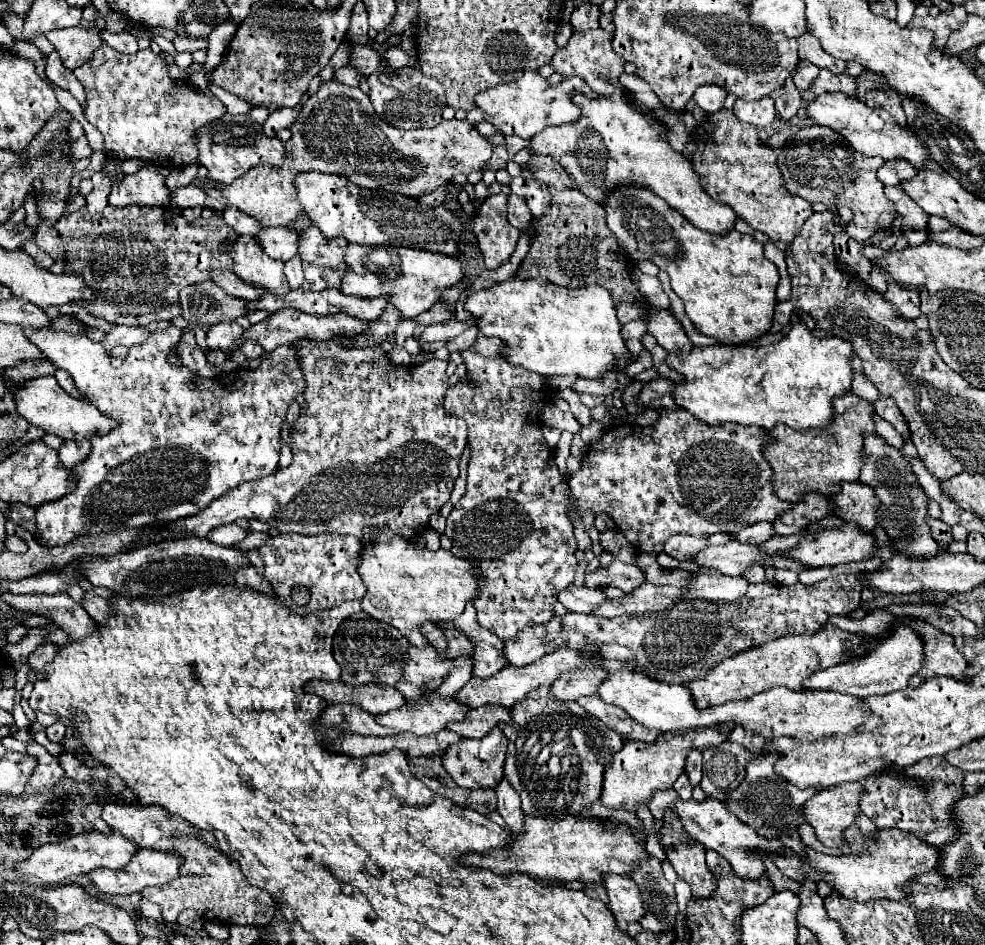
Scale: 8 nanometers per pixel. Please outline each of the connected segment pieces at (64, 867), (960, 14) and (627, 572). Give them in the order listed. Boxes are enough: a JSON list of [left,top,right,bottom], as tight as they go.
[[16,829,138,885],[908,5,968,49],[584,559,646,593]]

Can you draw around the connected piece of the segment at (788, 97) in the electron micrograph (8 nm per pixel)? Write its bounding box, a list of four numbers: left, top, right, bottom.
[770,73,800,121]

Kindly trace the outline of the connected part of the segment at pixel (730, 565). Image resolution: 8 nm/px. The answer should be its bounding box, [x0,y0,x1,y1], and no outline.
[690,541,766,577]

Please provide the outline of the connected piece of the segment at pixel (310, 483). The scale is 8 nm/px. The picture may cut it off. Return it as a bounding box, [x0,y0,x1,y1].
[168,339,468,539]

